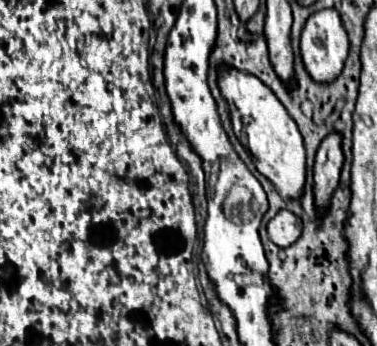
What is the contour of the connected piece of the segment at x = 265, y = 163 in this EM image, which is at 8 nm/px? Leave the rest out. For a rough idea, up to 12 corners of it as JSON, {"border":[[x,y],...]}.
{"border":[[257,76],[217,84],[233,132],[283,198],[305,184],[301,132]]}

